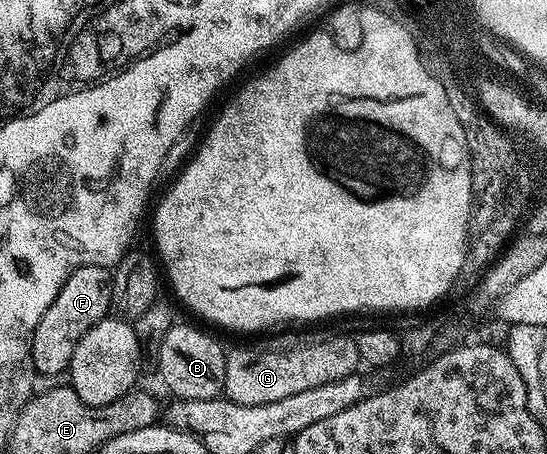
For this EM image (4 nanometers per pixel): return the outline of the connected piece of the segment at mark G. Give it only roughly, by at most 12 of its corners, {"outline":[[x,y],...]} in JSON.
{"outline":[[355,337],[235,349],[226,400],[257,407],[360,368]]}

